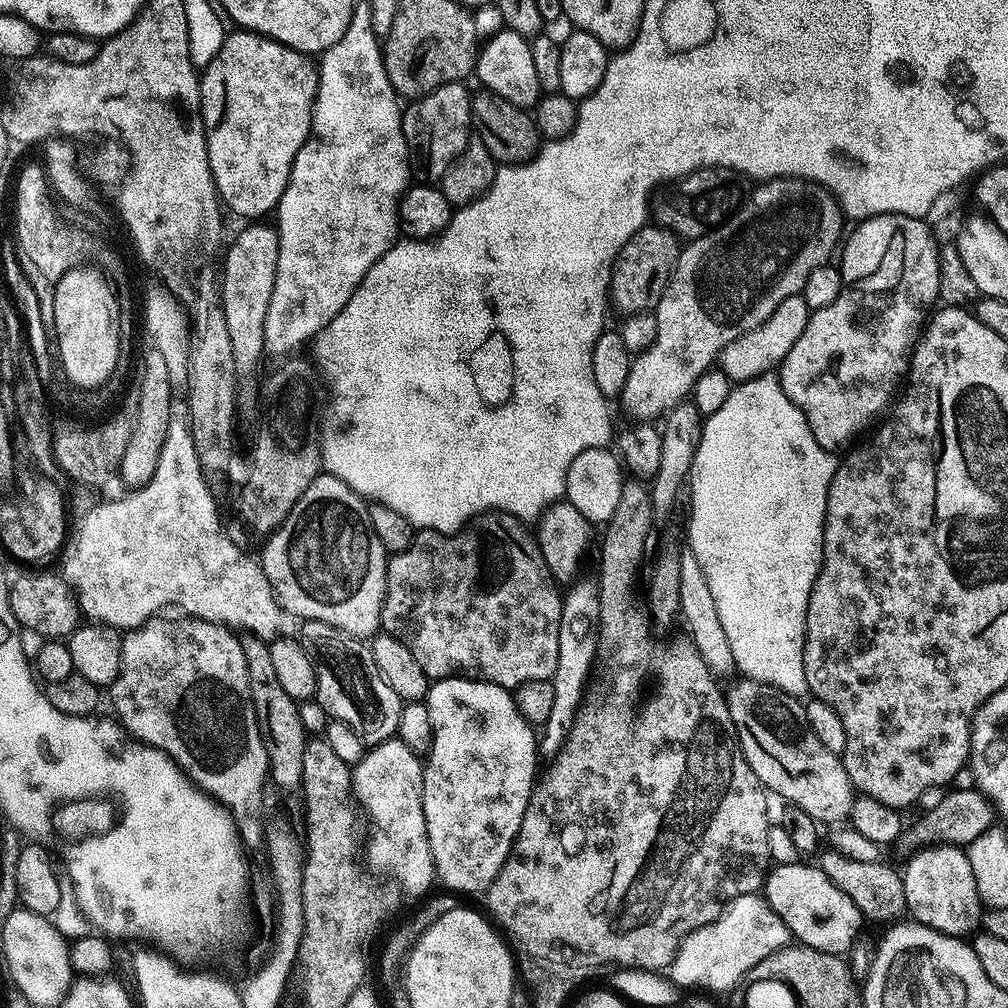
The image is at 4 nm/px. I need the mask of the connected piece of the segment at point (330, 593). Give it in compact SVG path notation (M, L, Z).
M321 474L306 486L306 494L298 498L294 510L267 537L264 553L259 553L260 565L285 613L297 616L297 621L317 620L351 636L371 638L380 628L380 611L386 594L386 574L389 553L384 551L374 526L370 526L368 504L346 482L337 476Z

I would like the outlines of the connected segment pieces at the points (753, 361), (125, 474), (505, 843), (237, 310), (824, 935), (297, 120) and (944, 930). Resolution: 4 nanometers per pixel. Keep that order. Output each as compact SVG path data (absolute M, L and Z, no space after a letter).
M792 295L786 298L762 327L755 328L739 336L734 342L730 342L730 345L726 346L718 357L719 369L737 384L756 379L782 364L786 354L801 338L809 322L812 308L804 299L803 295Z
M152 354L148 360L148 369L144 372L144 381L138 391L138 418L134 426L133 437L130 438L126 454L122 457L119 468L119 479L128 483L129 489L141 488L150 478L154 478L154 470L158 470L158 458L162 454L162 442L166 442L166 426L170 426L170 414L174 399L174 381L166 374L166 362L158 354Z
M448 676L429 687L426 703L430 710L432 744L426 750L423 761L422 810L426 814L426 834L430 838L430 854L434 858L436 875L439 883L444 883L441 885L453 893L484 894L498 878L506 858L512 852L512 844L532 797L538 776L538 736L533 725L522 718L515 695L496 684Z
M248 222L244 229L232 240L228 253L224 256L224 282L219 285L220 304L226 314L226 326L230 329L230 342L234 346L234 358L241 369L248 368L259 356L265 355L264 327L266 326L266 310L270 310L270 294L274 294L274 278L278 270L277 229L268 222Z
M777 863L767 873L762 885L764 899L799 943L823 952L847 953L861 935L862 917L858 906L854 906L815 863L796 863L800 864Z
M232 30L222 42L214 60L200 76L200 115L204 119L210 170L216 183L216 195L223 207L236 216L264 218L279 204L288 185L298 150L312 132L312 107L320 74L311 55L282 46L256 32Z
M940 842L935 846L921 847L909 856L912 857L908 865L902 868L907 915L915 923L947 936L963 937L975 933L982 924L982 901L974 882L974 870L970 870L967 851L963 847Z

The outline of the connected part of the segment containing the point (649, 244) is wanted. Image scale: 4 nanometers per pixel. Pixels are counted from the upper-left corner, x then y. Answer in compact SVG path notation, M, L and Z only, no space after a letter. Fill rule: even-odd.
M646 226L638 232L620 251L620 257L612 273L611 299L624 314L635 314L655 309L656 303L662 298L668 280L680 257L681 237L671 228L663 226Z

